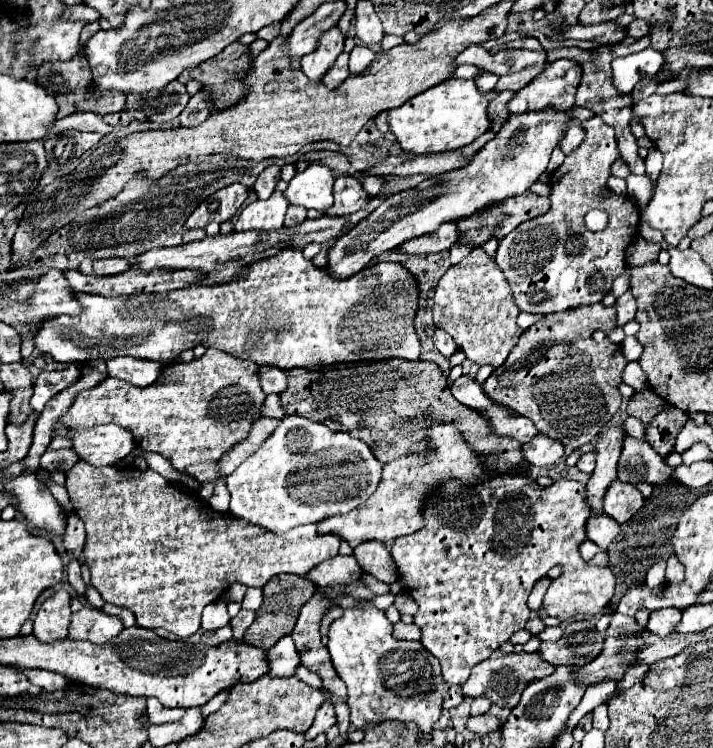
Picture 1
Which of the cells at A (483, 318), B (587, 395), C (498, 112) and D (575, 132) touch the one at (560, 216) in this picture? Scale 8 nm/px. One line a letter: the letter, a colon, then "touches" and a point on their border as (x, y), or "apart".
A: touches (507, 283)
B: touches (571, 308)
C: apart
D: touches (580, 143)

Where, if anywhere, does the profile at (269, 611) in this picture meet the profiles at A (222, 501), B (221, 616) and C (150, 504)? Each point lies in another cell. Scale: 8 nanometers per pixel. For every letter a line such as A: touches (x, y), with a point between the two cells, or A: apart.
A: apart
B: apart
C: touches (282, 573)

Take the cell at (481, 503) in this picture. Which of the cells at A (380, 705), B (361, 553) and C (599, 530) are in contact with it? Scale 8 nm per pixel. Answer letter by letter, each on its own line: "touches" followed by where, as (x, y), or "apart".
A: touches (437, 659)
B: touches (393, 561)
C: touches (584, 526)

